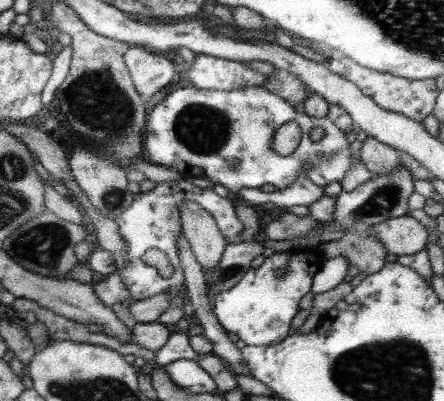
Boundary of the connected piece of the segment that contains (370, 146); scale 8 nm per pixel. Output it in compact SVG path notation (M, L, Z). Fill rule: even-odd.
M368 136L359 152L362 162L366 168L375 174L386 174L400 166L398 150L388 144L378 141L372 136Z

